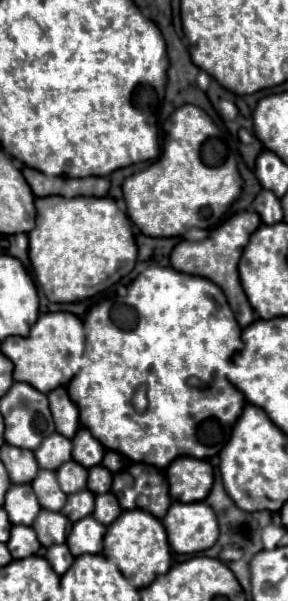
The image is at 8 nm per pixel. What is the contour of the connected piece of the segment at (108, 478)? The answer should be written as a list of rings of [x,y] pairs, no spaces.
[[[104,466],[90,468],[88,472],[90,472],[90,476],[88,476],[88,490],[90,492],[100,494],[100,492],[108,492],[110,490],[110,486],[112,486],[112,472],[108,472]]]

